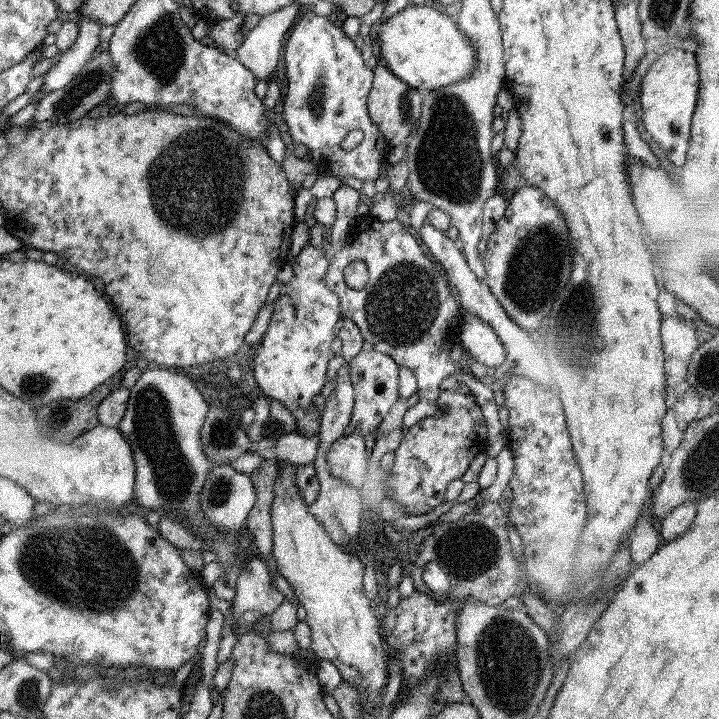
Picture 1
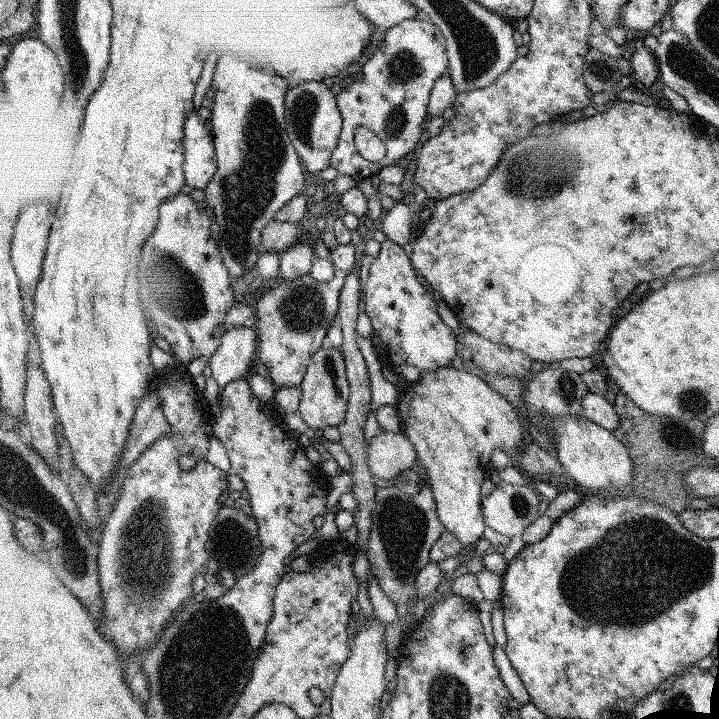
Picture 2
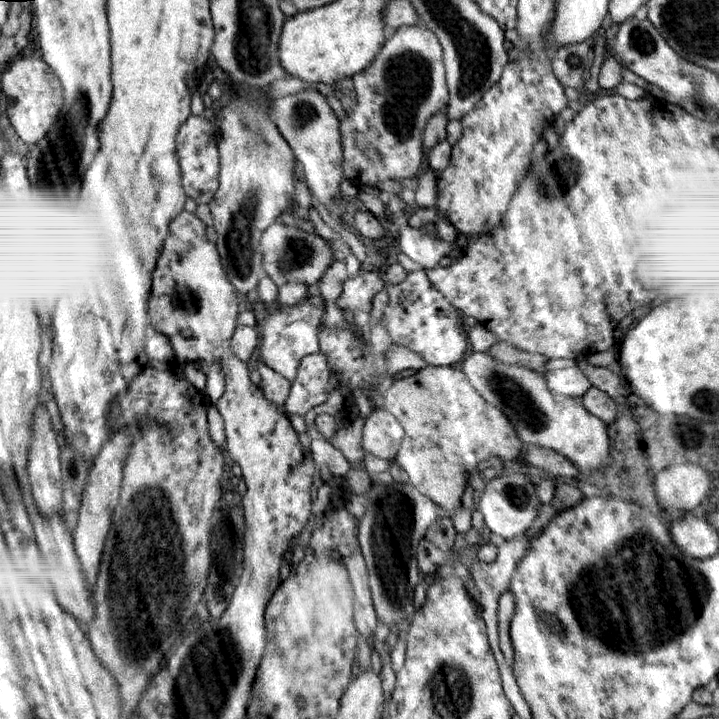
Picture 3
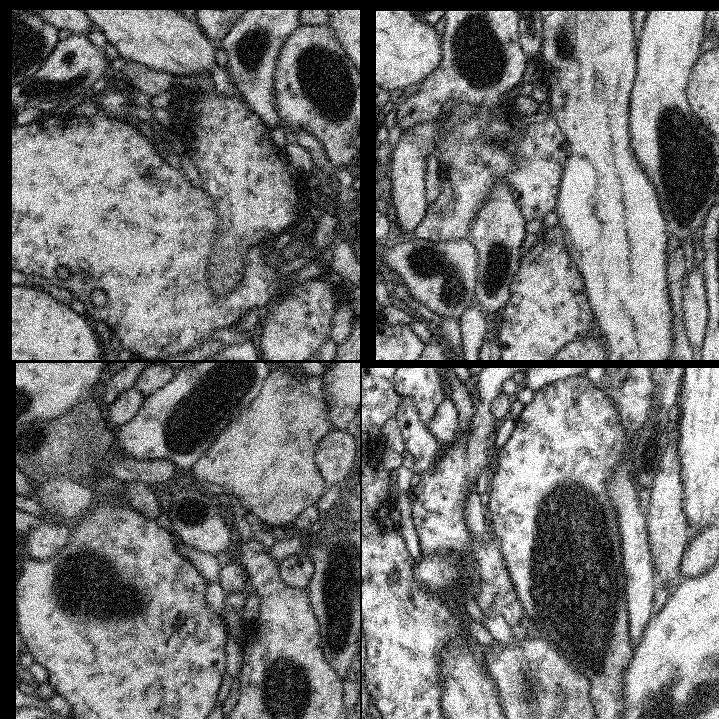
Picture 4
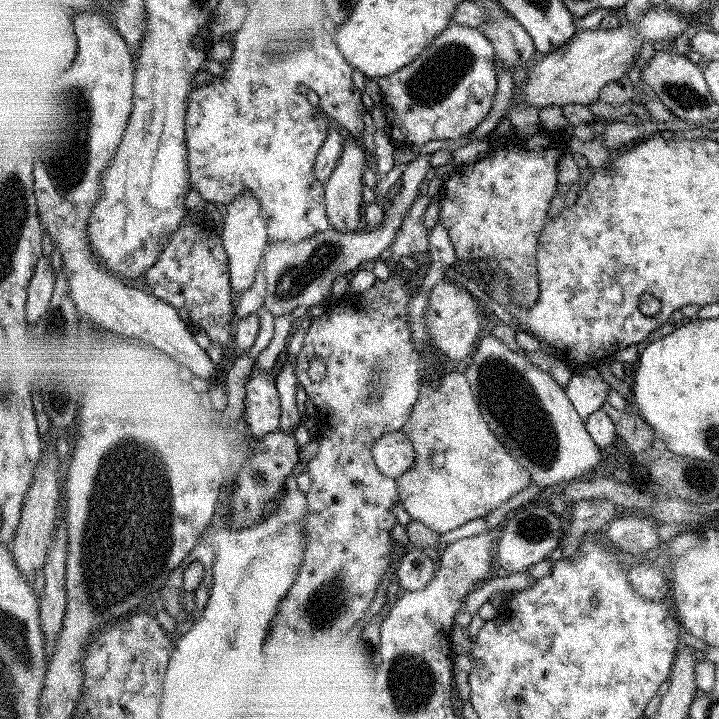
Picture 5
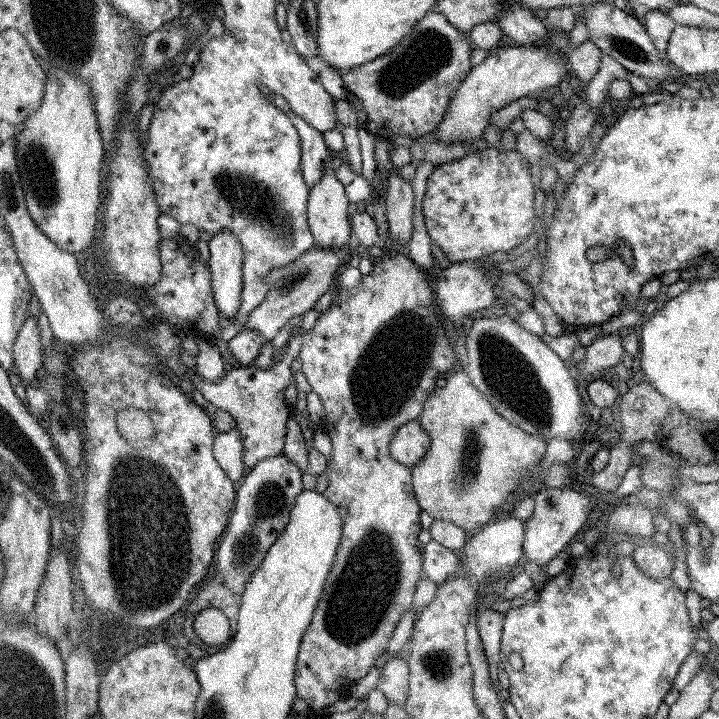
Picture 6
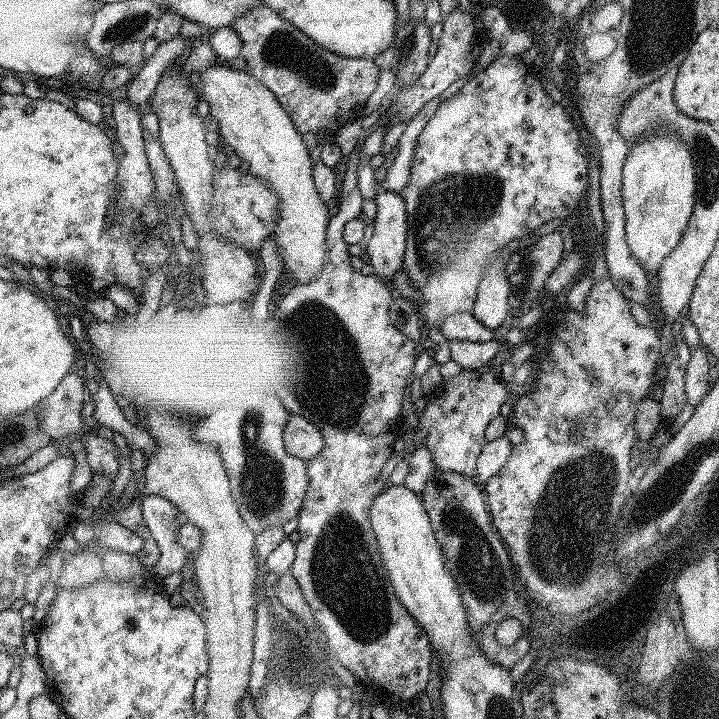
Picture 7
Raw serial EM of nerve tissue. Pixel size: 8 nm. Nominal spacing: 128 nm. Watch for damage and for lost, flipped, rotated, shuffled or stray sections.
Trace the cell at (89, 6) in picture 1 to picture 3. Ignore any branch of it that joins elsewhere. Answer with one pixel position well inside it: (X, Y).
(627, 1)

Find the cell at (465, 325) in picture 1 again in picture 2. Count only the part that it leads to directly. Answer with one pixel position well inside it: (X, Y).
(234, 360)

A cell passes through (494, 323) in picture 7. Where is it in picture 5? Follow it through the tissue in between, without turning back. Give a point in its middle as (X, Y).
(245, 232)

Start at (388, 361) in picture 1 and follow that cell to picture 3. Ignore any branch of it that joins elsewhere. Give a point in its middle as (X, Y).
(313, 389)

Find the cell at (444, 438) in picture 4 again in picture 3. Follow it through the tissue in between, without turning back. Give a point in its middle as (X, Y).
(277, 388)

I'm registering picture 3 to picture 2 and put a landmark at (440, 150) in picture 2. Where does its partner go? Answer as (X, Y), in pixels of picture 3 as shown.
(452, 165)

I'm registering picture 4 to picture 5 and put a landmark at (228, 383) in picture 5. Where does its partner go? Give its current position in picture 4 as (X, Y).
(489, 405)

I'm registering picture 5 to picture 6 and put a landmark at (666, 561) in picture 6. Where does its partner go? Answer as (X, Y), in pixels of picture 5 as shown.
(642, 593)

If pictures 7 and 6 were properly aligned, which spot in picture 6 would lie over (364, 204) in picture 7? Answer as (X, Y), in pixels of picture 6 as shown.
(354, 204)

